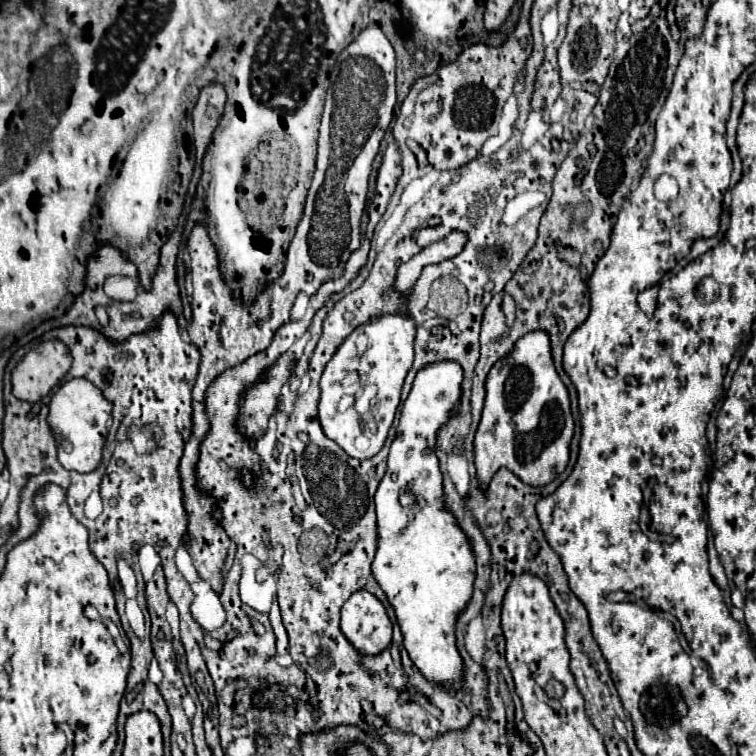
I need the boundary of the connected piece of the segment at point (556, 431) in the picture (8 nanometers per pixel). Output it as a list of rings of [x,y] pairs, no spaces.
[[[532,331],[524,335],[522,339],[518,339],[516,347],[504,359],[500,359],[488,373],[486,403],[484,403],[482,419],[476,431],[476,439],[474,439],[476,473],[478,473],[480,485],[486,487],[492,475],[502,467],[510,469],[530,487],[548,485],[568,465],[568,457],[570,457],[568,443],[572,435],[574,435],[574,419],[570,413],[568,389],[560,381],[554,369],[552,355],[550,355],[550,339],[544,331]]]

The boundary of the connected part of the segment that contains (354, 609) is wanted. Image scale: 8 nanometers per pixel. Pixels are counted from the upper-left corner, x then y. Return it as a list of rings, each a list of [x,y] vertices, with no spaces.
[[[356,591],[344,603],[340,629],[360,655],[380,655],[392,641],[388,613],[368,591]]]

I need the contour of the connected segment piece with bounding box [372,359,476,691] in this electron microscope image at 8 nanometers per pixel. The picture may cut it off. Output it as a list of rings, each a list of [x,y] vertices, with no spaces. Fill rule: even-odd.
[[[438,361],[422,367],[418,371],[412,391],[402,407],[400,423],[396,429],[396,439],[392,441],[390,455],[388,455],[388,469],[382,477],[378,491],[376,491],[376,517],[378,517],[378,551],[372,563],[372,573],[386,593],[390,605],[394,607],[404,647],[414,661],[414,665],[422,671],[430,683],[446,683],[446,687],[462,687],[462,671],[464,659],[456,647],[456,619],[466,609],[472,599],[474,579],[476,579],[476,557],[472,553],[472,543],[468,535],[458,525],[454,513],[446,507],[444,501],[444,485],[442,485],[442,471],[440,461],[436,457],[436,439],[438,431],[458,415],[458,403],[462,397],[462,379],[464,371],[454,361]],[[416,481],[416,505],[412,509],[404,509],[398,503],[398,491],[402,485]]]

